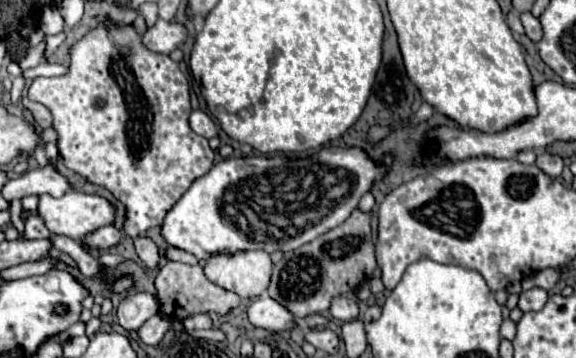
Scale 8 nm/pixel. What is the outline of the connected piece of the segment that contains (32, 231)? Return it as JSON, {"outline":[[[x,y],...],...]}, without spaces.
{"outline":[[[30,215],[24,219],[24,233],[20,233],[20,239],[46,239],[50,237],[50,231],[46,229],[44,221],[36,215]]]}

